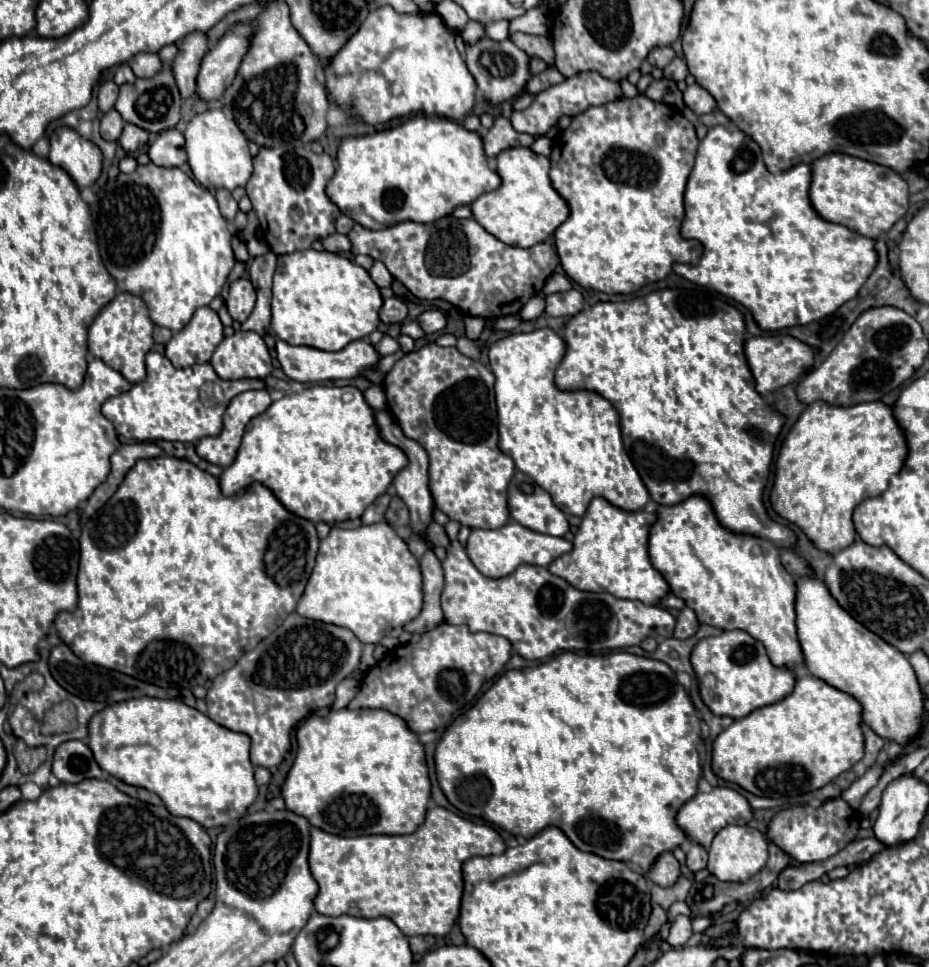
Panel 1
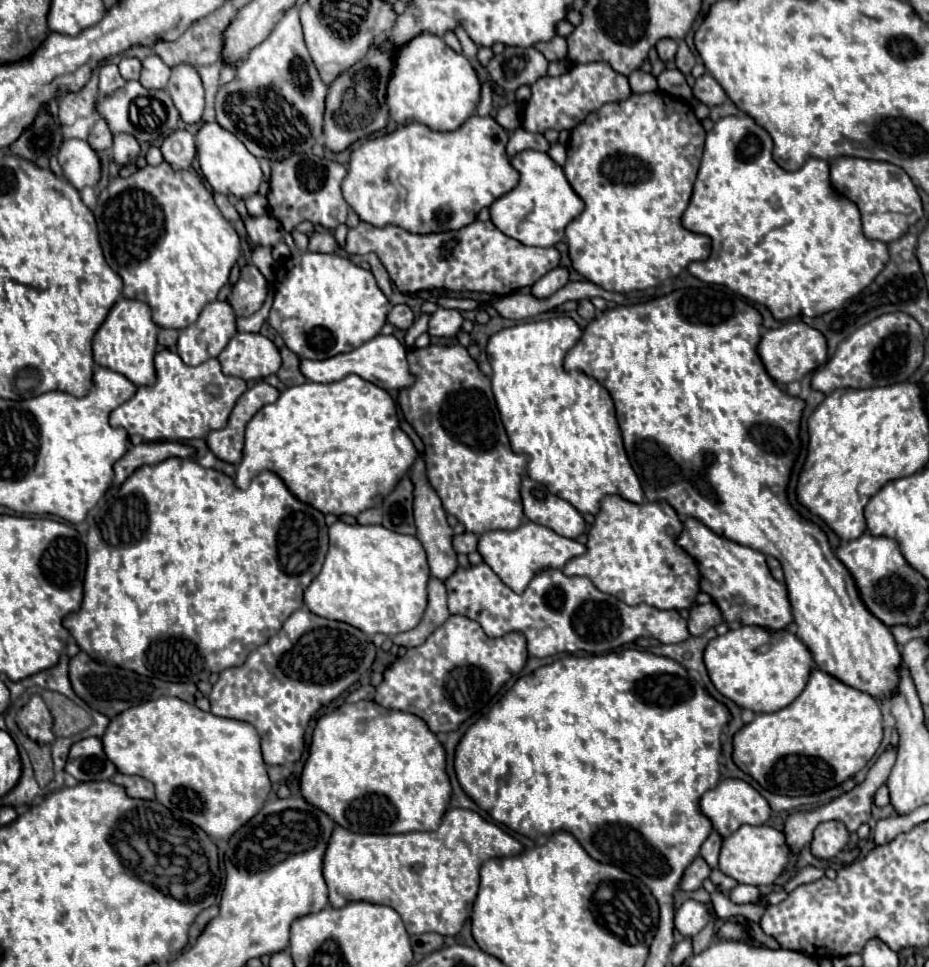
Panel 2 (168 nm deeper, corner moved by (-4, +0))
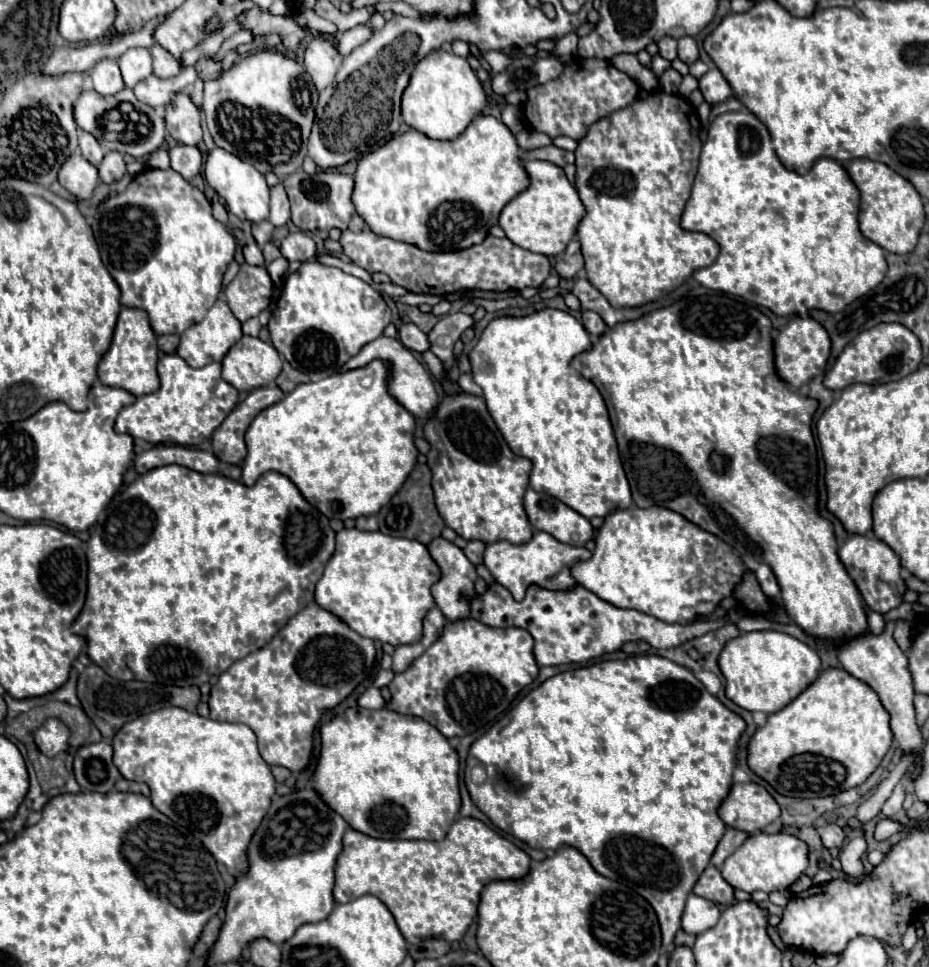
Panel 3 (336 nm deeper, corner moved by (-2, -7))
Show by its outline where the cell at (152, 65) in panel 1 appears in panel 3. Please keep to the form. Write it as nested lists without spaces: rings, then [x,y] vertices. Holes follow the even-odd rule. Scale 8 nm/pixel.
[[[183,71],[181,75],[177,75],[173,79],[159,79],[159,77],[151,75],[151,77],[143,79],[143,81],[139,81],[133,87],[133,93],[141,103],[157,109],[157,107],[165,107],[171,101],[171,97],[177,91],[183,91],[189,83],[191,81],[189,81],[187,71]]]

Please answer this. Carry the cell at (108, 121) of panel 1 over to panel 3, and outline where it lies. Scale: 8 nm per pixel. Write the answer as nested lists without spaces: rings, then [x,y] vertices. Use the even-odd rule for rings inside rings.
[[[79,133],[79,149],[81,149],[81,155],[91,163],[91,165],[99,165],[101,159],[103,159],[103,149],[99,145],[99,141],[95,137],[91,137],[91,133]]]

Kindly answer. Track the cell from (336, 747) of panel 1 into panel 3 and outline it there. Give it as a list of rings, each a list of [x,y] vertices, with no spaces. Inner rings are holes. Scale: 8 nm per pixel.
[[[353,707],[347,709],[343,715],[331,719],[329,723],[325,723],[321,727],[321,757],[317,763],[317,771],[315,771],[315,789],[319,789],[319,795],[323,797],[323,801],[327,801],[327,805],[331,805],[331,809],[335,809],[353,829],[369,835],[369,837],[377,837],[377,839],[427,839],[427,841],[439,841],[447,835],[447,831],[451,829],[451,825],[455,823],[455,819],[459,817],[459,809],[461,809],[461,795],[459,795],[459,755],[457,751],[449,745],[447,737],[443,737],[431,723],[413,717],[413,715],[399,715],[391,709],[363,709],[363,707]]]

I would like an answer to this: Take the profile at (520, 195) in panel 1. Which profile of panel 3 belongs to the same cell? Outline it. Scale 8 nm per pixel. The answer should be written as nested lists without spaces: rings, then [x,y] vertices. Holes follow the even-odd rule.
[[[535,159],[525,161],[523,167],[531,177],[531,185],[505,205],[499,217],[499,227],[505,231],[509,241],[527,251],[541,253],[547,257],[559,255],[575,237],[577,225],[585,215],[585,207],[577,195],[575,185],[569,183],[565,171],[559,165]]]

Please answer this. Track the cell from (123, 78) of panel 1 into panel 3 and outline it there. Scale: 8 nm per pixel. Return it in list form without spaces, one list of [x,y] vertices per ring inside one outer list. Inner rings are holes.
[[[133,47],[129,49],[125,55],[121,55],[117,59],[123,81],[127,87],[133,87],[135,83],[139,83],[141,79],[149,77],[153,73],[153,65],[151,65],[151,53],[145,47]]]

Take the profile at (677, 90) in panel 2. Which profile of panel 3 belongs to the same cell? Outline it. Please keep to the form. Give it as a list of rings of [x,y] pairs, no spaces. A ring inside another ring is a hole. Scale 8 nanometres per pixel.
[[[667,67],[665,73],[659,77],[659,87],[665,93],[677,93],[679,85],[681,85],[681,75],[673,67]]]

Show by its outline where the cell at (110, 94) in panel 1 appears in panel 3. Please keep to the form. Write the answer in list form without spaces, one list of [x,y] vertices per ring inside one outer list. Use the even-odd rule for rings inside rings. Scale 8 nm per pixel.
[[[103,59],[91,69],[91,81],[97,93],[115,95],[125,89],[125,83],[119,73],[119,65],[115,59]]]

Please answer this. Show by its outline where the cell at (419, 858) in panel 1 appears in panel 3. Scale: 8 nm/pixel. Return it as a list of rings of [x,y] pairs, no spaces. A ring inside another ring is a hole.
[[[461,817],[455,821],[451,831],[443,841],[403,841],[403,839],[373,839],[361,831],[347,829],[343,837],[343,853],[337,859],[335,869],[335,889],[333,895],[337,903],[353,901],[363,893],[375,893],[387,909],[393,913],[401,933],[407,943],[419,943],[427,937],[437,937],[445,941],[459,941],[473,919],[477,917],[477,907],[481,899],[481,889],[491,881],[523,879],[531,871],[531,857],[513,845],[509,839],[495,833],[483,821]]]

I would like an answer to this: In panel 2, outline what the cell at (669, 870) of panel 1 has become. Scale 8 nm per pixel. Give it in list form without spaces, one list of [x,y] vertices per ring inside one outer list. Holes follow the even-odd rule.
[[[697,856],[697,858],[685,868],[683,878],[681,878],[681,882],[679,882],[679,888],[685,890],[685,892],[691,892],[691,890],[701,888],[701,882],[703,882],[703,878],[709,876],[709,872],[711,872],[711,868],[707,866],[707,862]]]

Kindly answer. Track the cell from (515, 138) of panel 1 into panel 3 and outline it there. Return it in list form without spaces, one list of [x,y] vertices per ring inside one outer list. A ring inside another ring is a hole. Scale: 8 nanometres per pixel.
[[[549,145],[549,147],[535,149],[535,151],[523,151],[523,161],[527,161],[527,159],[545,159],[545,161],[551,161],[559,167],[565,167],[567,163],[575,161],[575,155],[571,151],[563,151],[555,145]]]

